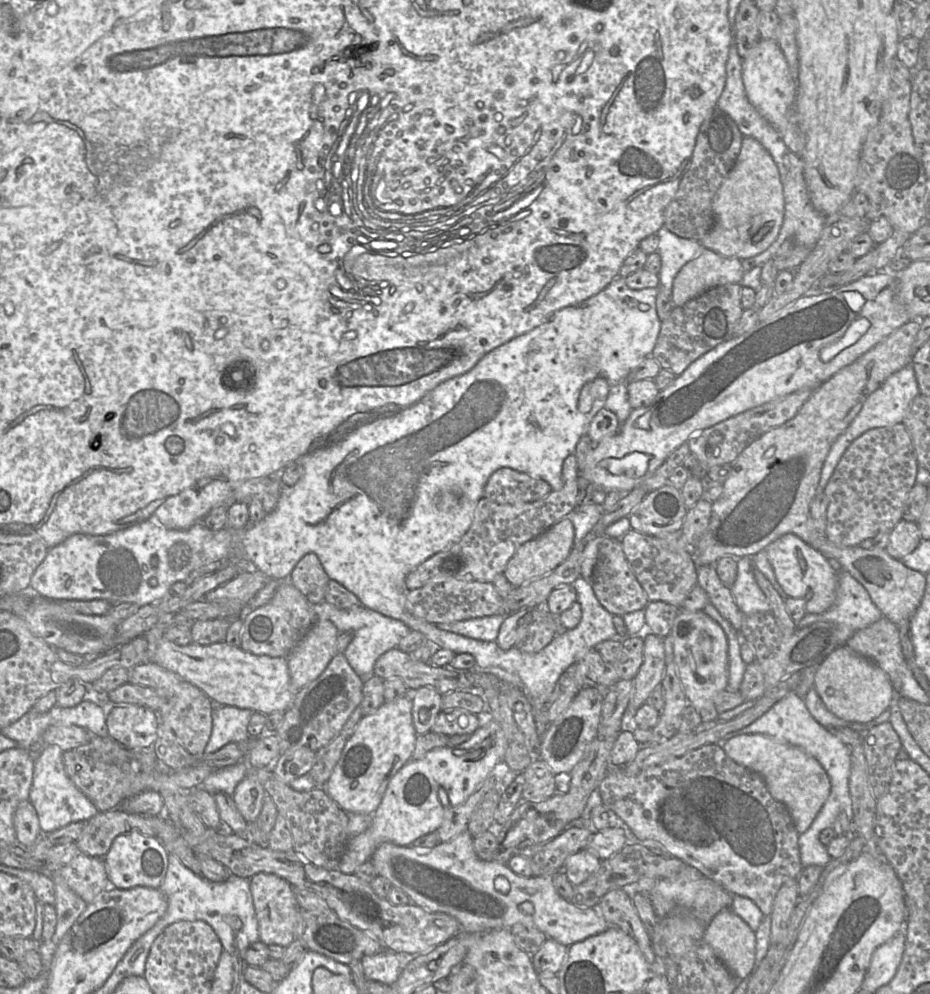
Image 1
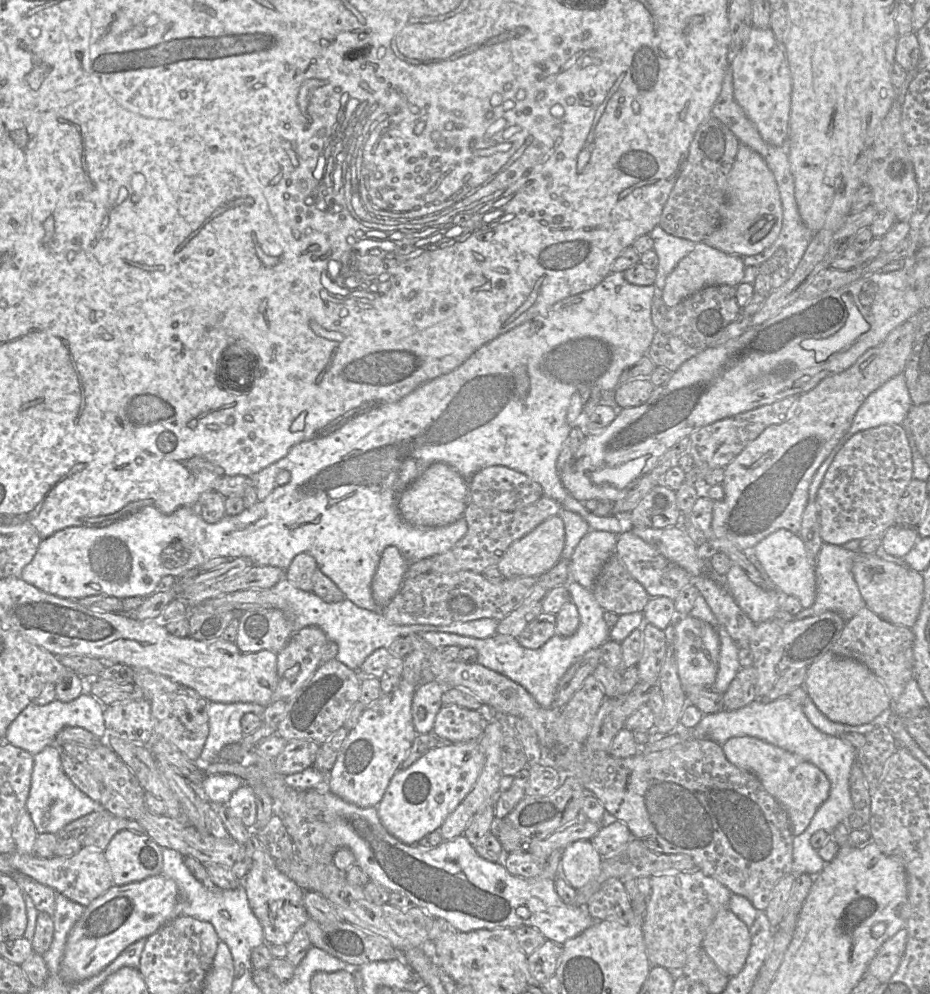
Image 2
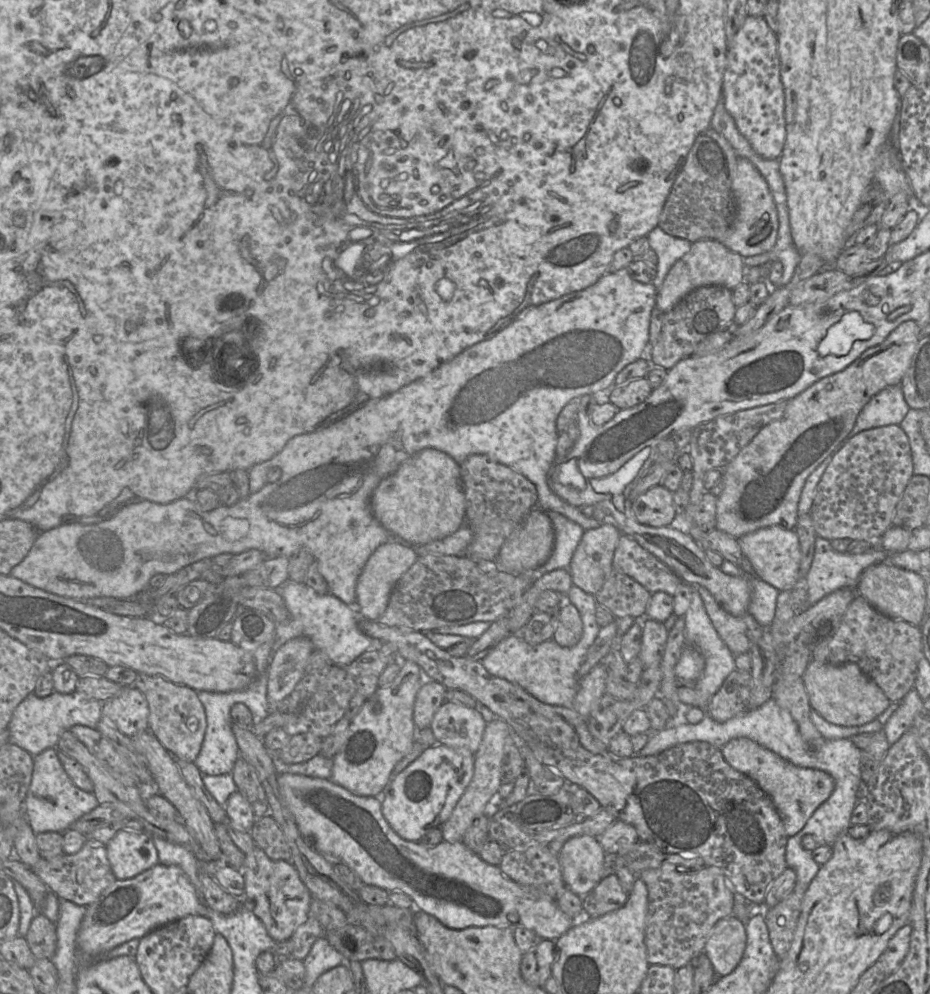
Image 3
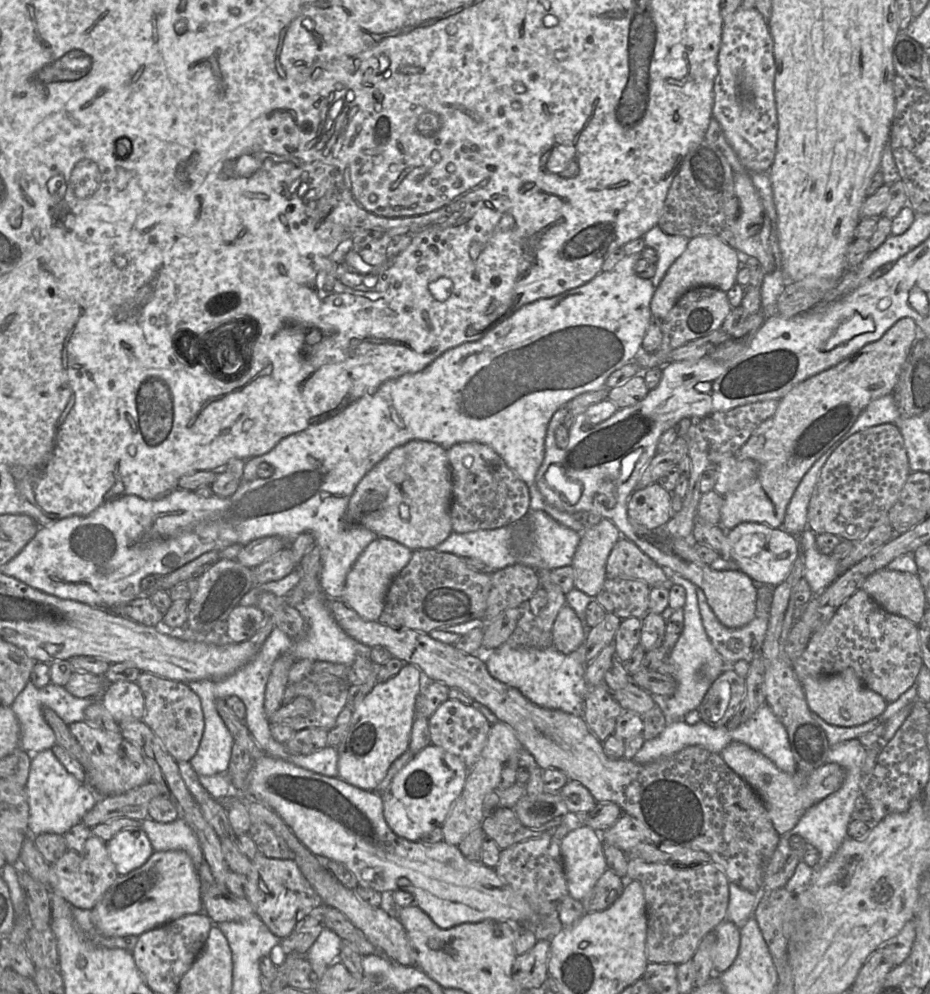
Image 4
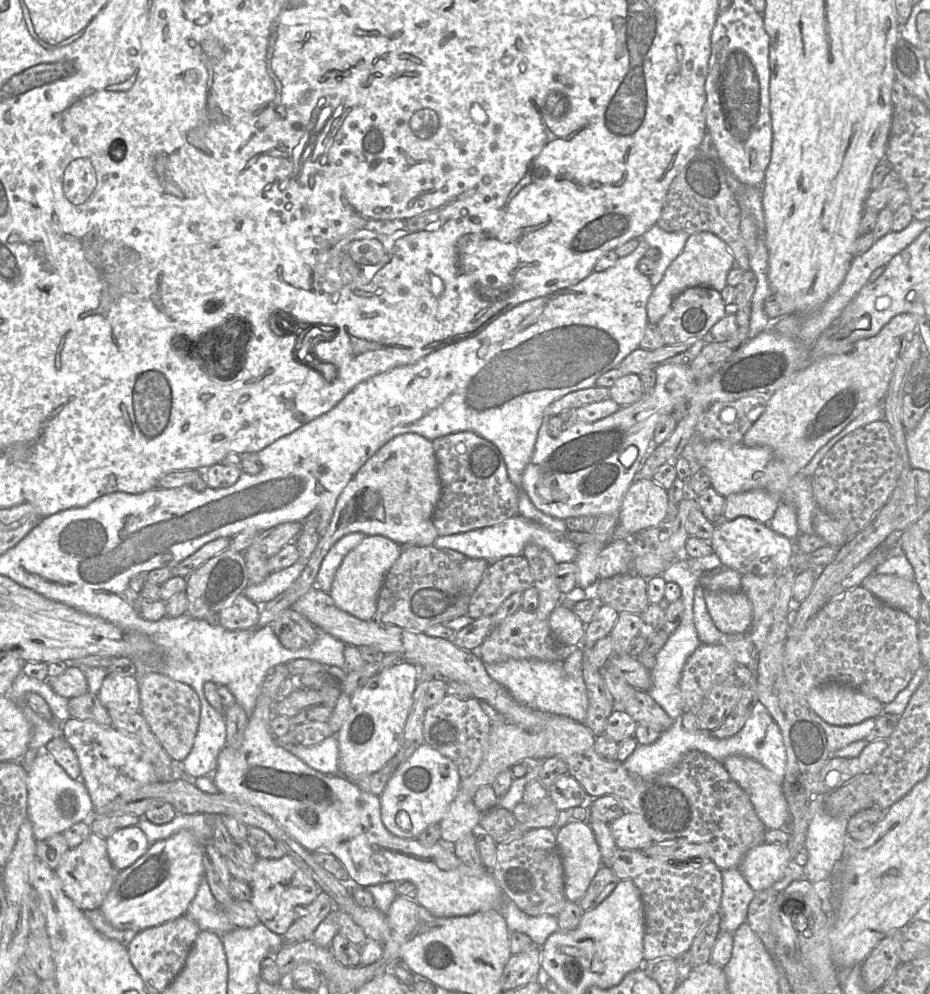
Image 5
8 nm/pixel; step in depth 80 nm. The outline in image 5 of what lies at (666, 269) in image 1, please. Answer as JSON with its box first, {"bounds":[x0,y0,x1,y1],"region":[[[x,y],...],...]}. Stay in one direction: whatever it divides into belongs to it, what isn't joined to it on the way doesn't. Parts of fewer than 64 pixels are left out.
{"bounds":[643,225,689,287],"region":[[[654,225],[643,234],[643,240],[661,252],[656,269],[649,277],[653,287],[659,284],[666,269],[682,253],[689,236],[686,232],[667,232],[658,225]]]}

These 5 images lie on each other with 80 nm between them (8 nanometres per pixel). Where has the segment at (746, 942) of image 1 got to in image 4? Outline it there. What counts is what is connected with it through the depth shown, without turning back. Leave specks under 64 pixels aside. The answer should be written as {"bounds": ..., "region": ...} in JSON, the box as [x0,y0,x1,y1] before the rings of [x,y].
{"bounds":[713,919,740,974],"region":[[[725,919],[714,930],[716,942],[713,949],[714,974],[725,972],[735,961],[740,946],[740,927]]]}

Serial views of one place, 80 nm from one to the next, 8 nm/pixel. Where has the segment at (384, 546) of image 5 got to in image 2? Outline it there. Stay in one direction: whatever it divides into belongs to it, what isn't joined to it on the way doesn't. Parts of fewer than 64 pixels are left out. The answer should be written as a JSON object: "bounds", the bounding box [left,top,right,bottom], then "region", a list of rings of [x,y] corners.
{"bounds":[371,546,410,609],"region":[[[388,546],[382,552],[371,584],[373,599],[381,609],[398,593],[409,565],[410,562],[395,546]]]}

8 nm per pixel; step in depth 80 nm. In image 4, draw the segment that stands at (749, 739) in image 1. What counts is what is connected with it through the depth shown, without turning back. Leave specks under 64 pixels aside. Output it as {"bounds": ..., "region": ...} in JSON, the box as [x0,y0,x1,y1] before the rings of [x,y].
{"bounds":[720,742,845,836],"region":[[[739,742],[728,745],[720,754],[726,765],[750,785],[763,801],[771,822],[780,836],[793,829],[809,808],[838,791],[845,778],[844,769],[836,763],[825,763],[807,775],[785,773],[779,770],[775,764],[763,754]]]}

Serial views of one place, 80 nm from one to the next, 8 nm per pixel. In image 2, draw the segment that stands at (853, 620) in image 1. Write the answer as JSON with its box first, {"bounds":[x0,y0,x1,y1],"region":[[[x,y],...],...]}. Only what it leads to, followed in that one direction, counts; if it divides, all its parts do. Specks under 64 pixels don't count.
{"bounds":[794,543,866,621],"region":[[[823,543],[818,553],[815,566],[816,597],[814,604],[804,608],[794,616],[794,620],[804,619],[819,615],[825,611],[839,613],[845,621],[852,618],[866,603],[859,591],[858,585],[853,577],[852,566],[857,555],[864,554],[860,551],[851,551],[842,546]]]}

